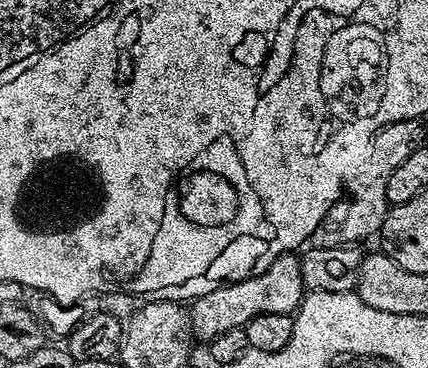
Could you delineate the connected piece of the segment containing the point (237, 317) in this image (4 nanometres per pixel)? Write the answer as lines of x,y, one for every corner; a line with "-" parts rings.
296,253
281,254
262,274
253,274
241,282
230,282
215,288
215,292
207,292
202,298
192,299
187,310
192,337
202,338
202,343
207,344
215,340
215,336
231,332
231,328
245,327
255,316
263,316
267,312
293,314
307,293
299,272
300,263

